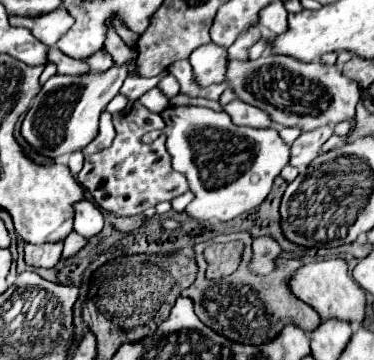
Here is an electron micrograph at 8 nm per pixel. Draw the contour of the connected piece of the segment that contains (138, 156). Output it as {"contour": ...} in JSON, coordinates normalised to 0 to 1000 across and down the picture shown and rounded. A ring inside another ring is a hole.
{"contour":[[[345,281],[340,297],[302,319],[307,347],[307,386],[291,414],[275,414],[254,431],[227,436],[227,458],[206,486],[206,503],[217,519],[238,531],[238,542],[259,558],[270,581],[281,581],[291,597],[372,597],[398,575],[414,575],[430,558],[463,558],[468,547],[505,531],[500,492],[489,481],[473,481],[457,469],[457,436],[441,414],[441,375],[425,375],[409,397],[382,397],[382,375],[398,364],[436,364],[441,342],[420,314],[404,314],[393,297],[382,297],[372,281]]]}

